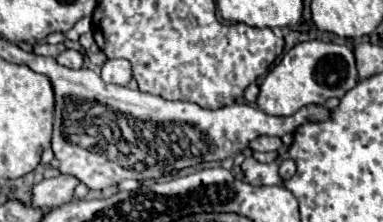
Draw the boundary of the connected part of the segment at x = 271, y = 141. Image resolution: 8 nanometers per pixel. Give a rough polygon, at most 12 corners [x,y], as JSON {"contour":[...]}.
{"contour":[[258,137],[252,151],[278,151],[280,137]]}

